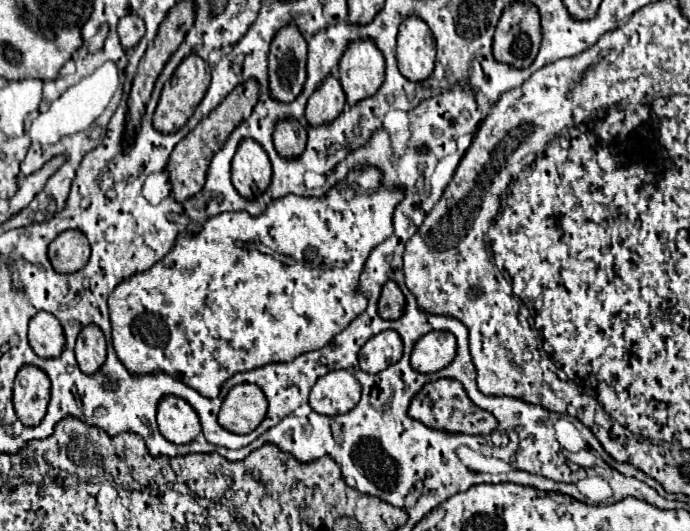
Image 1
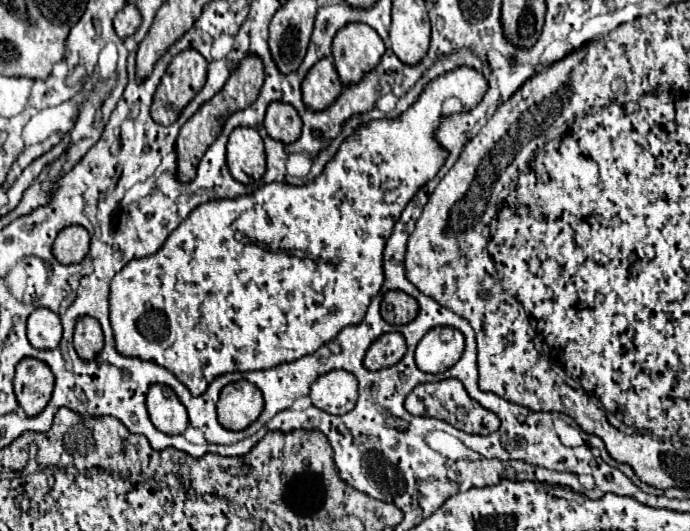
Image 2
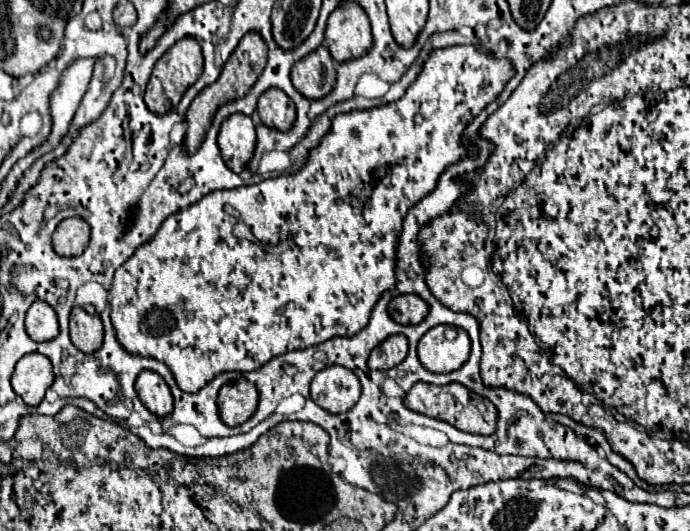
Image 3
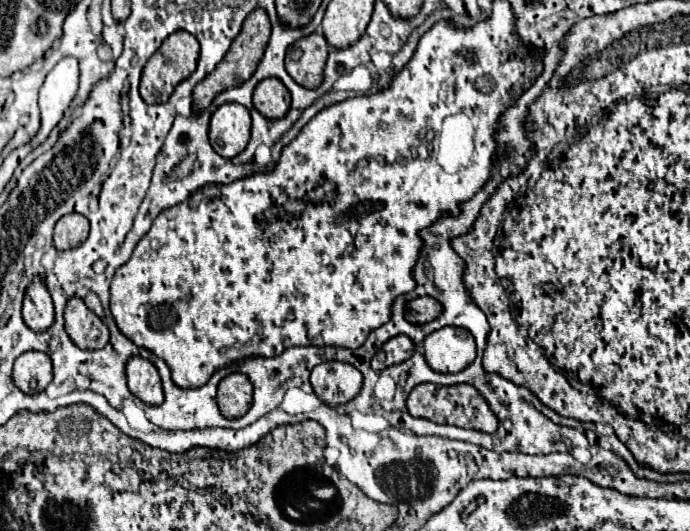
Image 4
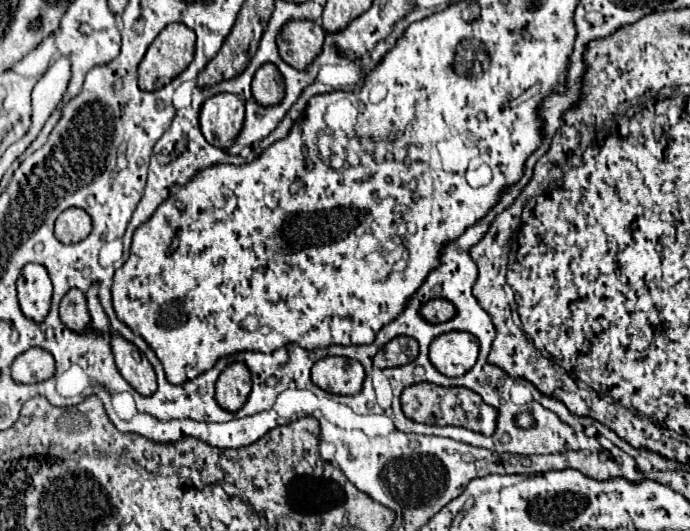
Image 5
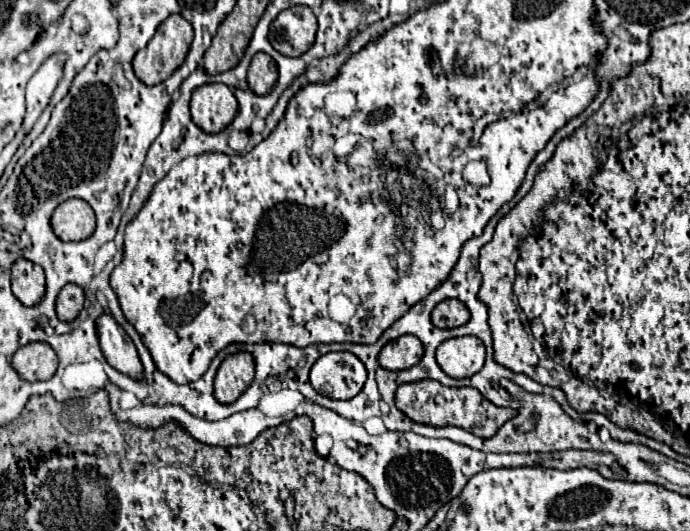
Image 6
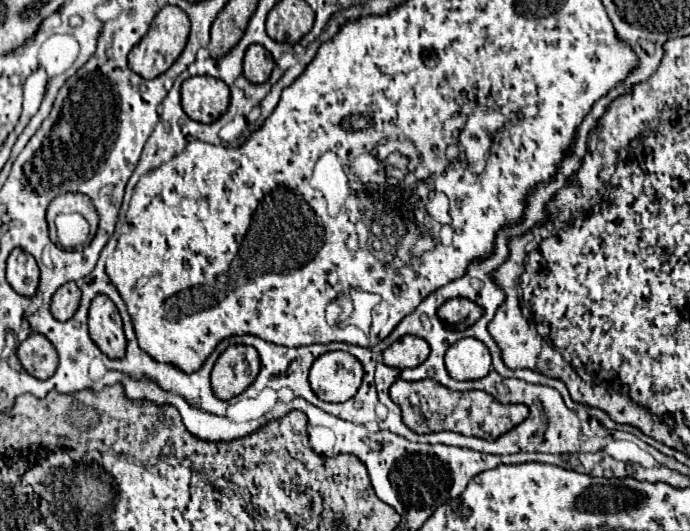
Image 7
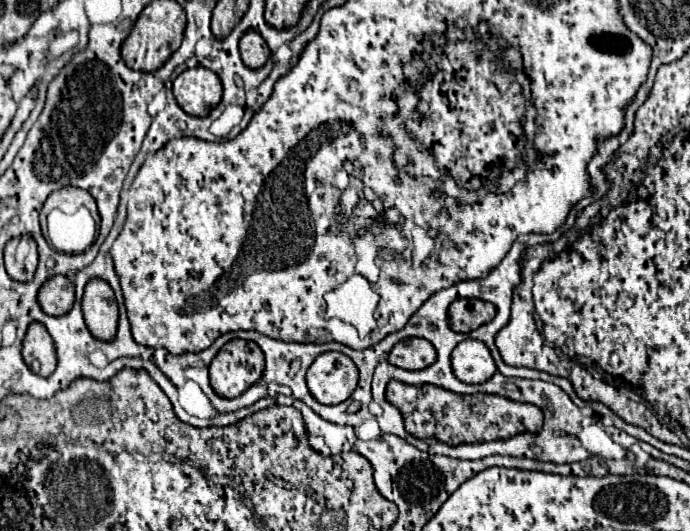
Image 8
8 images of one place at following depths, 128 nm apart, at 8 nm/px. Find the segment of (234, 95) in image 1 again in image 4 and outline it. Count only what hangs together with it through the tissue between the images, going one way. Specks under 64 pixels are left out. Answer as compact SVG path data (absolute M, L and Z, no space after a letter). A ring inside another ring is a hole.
M256 10L248 16L248 20L244 20L244 26L242 26L242 32L238 34L238 38L232 42L232 48L228 50L228 54L224 56L224 60L216 66L216 72L212 72L212 76L206 76L192 92L192 106L194 106L194 112L204 112L210 102L224 90L230 90L230 88L236 88L240 84L244 84L246 80L252 78L252 74L256 72L262 56L264 56L264 50L268 46L268 40L270 40L270 20L266 16L264 10Z

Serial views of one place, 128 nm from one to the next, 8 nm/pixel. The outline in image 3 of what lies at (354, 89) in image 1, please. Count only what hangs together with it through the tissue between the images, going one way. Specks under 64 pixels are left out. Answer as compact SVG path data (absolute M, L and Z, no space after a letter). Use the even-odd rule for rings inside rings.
M344 2L336 8L328 18L324 44L336 62L348 62L368 54L374 42L366 12L354 2Z

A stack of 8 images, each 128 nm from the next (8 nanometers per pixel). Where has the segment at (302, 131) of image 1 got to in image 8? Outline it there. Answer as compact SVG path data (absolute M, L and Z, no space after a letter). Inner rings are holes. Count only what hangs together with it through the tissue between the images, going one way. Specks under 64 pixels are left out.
M246 32L240 40L240 56L248 68L258 70L270 58L270 48L264 44L264 38L258 32Z

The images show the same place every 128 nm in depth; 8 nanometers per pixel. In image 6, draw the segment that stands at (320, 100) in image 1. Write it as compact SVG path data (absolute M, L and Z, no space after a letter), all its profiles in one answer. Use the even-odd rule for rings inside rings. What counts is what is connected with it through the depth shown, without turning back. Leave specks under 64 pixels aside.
M292 6L278 14L270 26L268 40L284 56L302 56L316 40L318 22L308 6Z

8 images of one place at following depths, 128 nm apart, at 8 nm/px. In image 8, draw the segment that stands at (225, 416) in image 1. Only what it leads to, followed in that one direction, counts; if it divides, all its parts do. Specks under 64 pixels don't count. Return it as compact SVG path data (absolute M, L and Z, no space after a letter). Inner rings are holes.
M230 340L210 364L210 384L224 398L244 394L260 380L264 354L260 346L246 340Z

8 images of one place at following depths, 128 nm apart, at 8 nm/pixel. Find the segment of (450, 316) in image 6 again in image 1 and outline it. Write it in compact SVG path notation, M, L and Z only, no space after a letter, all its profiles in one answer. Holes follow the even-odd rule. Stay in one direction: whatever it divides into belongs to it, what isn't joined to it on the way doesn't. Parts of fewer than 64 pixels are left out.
M388 280L378 300L378 314L384 320L396 320L402 316L402 308L404 308L404 294L394 280Z

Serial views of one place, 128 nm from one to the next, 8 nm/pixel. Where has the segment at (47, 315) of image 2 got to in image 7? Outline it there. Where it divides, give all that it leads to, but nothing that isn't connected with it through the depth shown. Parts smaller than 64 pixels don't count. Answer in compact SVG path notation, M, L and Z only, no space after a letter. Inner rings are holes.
M16 248L6 262L6 278L10 282L10 286L26 298L32 298L38 290L38 282L40 282L40 270L36 260L26 254L24 250Z

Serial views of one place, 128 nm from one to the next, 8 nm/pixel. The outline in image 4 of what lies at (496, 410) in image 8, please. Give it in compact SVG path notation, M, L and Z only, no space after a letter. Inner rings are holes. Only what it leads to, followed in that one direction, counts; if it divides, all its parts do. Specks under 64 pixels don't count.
M418 384L412 388L406 400L408 412L418 418L426 418L438 424L454 424L460 428L472 428L480 432L496 432L498 418L484 400L484 396L472 384L454 384L454 386L438 386L438 384Z

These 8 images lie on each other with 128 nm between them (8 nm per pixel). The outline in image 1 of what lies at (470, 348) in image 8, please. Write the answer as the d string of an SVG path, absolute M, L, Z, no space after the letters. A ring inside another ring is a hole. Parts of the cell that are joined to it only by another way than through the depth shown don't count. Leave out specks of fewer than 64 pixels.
M428 332L422 336L410 358L410 366L420 374L432 374L448 366L456 356L456 338L450 332Z

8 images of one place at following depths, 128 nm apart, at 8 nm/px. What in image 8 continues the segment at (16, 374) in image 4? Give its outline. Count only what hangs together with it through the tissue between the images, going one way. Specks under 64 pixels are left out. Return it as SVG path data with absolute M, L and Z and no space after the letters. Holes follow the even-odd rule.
M30 324L22 342L22 358L40 376L50 376L56 370L56 348L42 324Z

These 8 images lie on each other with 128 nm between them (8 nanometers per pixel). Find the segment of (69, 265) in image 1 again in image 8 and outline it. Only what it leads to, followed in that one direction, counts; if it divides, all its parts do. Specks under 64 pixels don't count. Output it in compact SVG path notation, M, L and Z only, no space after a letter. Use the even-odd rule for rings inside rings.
M70 186L70 188L62 188L62 190L52 192L48 196L48 200L44 202L44 208L40 212L40 224L42 224L42 228L46 228L46 214L50 210L58 208L58 210L70 214L70 212L76 212L80 206L86 206L92 212L94 220L100 222L100 216L98 216L98 210L96 210L96 202L94 202L94 198L86 190Z

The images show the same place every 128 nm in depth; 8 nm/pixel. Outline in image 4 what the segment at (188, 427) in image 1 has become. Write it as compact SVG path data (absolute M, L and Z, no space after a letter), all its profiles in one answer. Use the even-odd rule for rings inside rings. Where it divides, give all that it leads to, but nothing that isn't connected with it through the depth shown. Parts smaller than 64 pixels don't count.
M134 356L126 366L128 388L130 392L140 398L144 404L160 406L164 402L164 388L156 366L140 356Z

